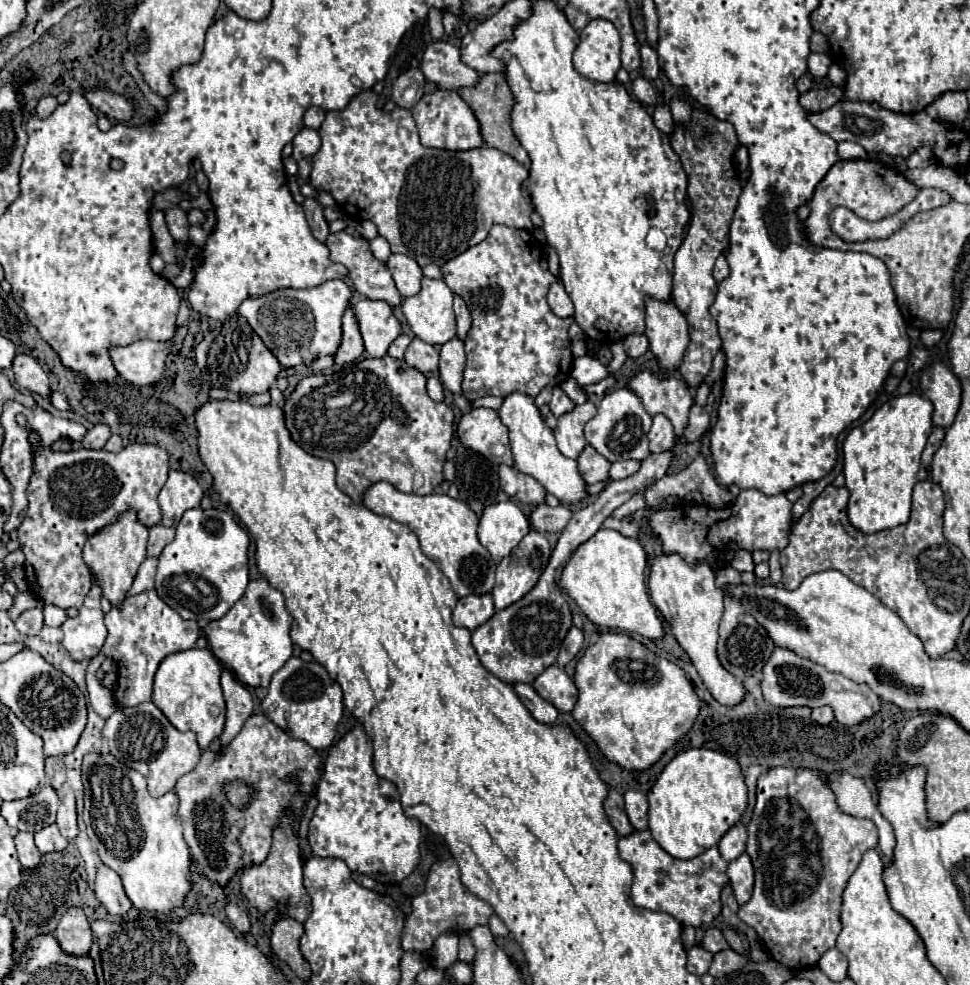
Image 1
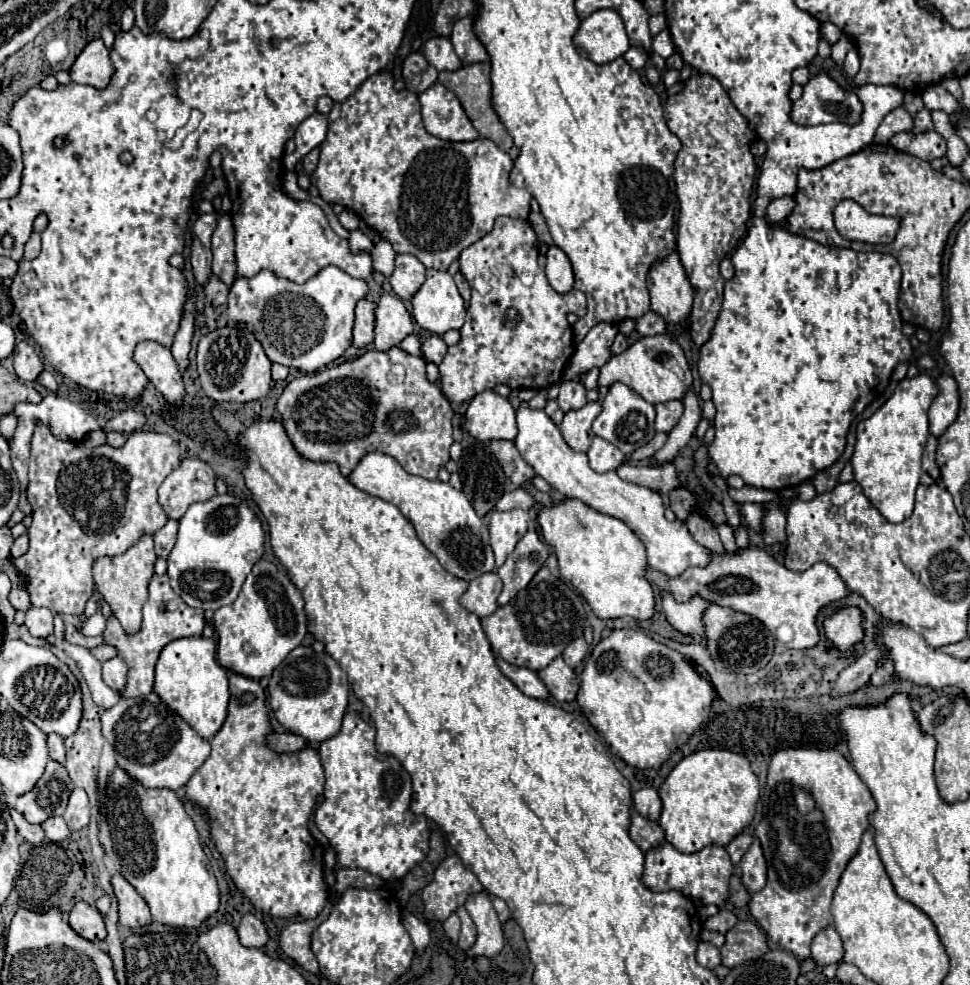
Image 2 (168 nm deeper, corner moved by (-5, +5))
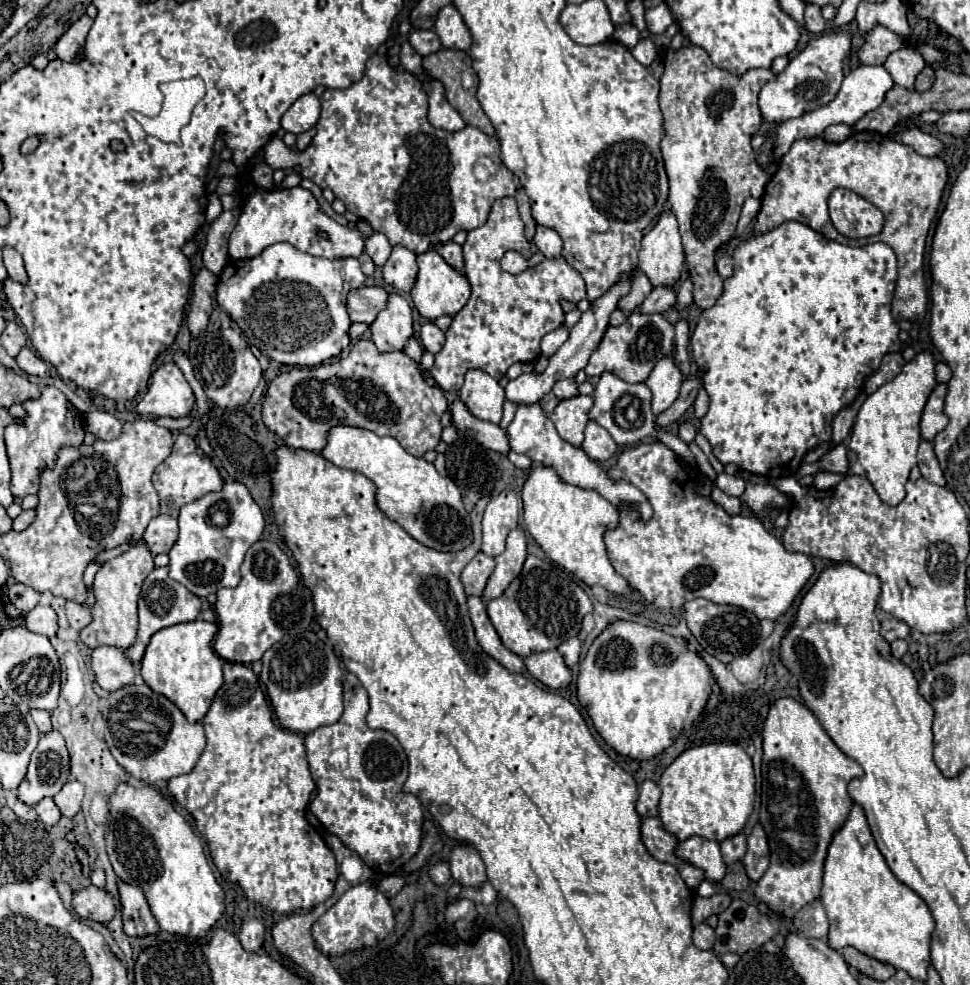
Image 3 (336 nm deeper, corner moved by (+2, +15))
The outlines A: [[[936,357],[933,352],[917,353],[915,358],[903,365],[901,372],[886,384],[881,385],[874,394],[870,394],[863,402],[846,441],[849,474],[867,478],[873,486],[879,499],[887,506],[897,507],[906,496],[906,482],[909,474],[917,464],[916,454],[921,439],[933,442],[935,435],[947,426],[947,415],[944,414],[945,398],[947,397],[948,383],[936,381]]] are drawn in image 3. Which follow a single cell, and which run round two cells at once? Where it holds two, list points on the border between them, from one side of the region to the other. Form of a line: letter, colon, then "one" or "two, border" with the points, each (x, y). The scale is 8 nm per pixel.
A: two, border (937, 383), (930, 391), (921, 412), (919, 431), (922, 438)

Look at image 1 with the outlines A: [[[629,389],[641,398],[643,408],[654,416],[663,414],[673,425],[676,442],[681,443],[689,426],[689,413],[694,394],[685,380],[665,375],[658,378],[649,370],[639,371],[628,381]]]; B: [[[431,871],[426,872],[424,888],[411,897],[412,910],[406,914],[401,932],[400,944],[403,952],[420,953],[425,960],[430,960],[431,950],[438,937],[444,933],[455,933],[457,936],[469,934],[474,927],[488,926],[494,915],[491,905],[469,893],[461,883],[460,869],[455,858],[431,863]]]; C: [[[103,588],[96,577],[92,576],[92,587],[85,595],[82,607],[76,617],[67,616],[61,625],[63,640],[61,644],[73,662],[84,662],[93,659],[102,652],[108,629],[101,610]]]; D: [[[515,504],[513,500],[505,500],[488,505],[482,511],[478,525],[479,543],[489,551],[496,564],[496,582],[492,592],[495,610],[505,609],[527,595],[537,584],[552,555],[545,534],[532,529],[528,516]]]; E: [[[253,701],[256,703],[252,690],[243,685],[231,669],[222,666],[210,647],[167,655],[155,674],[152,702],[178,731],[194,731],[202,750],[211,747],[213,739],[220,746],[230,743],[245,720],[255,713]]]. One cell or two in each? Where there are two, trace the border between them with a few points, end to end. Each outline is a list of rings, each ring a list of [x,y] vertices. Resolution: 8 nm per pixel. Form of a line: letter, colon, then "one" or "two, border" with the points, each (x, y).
A: one
B: one
C: one
D: two, border (532, 529), (508, 555), (496, 564)
E: two, border (223, 667), (219, 676), (219, 684), (225, 704), (225, 719), (218, 741)

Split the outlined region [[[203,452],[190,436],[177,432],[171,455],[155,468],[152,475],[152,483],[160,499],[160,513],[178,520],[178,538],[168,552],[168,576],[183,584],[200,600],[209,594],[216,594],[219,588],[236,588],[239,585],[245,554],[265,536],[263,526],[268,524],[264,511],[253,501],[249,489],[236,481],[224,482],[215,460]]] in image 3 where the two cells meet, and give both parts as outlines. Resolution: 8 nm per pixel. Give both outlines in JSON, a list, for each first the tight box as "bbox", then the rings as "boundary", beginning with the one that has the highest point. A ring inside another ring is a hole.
[{"bbox":[152,432,224,519],"boundary":[[[180,432],[175,434],[171,455],[155,468],[152,475],[152,483],[160,499],[161,514],[177,519],[184,504],[198,500],[205,494],[219,492],[223,487],[224,478],[219,474],[215,460],[210,459],[203,452],[198,443],[187,434]]]},{"bbox":[168,482,268,600],"boundary":[[[224,482],[219,492],[205,494],[198,500],[184,504],[177,517],[179,534],[177,541],[168,552],[168,576],[183,584],[191,594],[203,600],[209,594],[216,594],[219,588],[236,588],[241,580],[241,565],[244,562],[247,550],[262,539],[263,526],[268,521],[262,508],[253,501],[253,497],[242,483]]]}]

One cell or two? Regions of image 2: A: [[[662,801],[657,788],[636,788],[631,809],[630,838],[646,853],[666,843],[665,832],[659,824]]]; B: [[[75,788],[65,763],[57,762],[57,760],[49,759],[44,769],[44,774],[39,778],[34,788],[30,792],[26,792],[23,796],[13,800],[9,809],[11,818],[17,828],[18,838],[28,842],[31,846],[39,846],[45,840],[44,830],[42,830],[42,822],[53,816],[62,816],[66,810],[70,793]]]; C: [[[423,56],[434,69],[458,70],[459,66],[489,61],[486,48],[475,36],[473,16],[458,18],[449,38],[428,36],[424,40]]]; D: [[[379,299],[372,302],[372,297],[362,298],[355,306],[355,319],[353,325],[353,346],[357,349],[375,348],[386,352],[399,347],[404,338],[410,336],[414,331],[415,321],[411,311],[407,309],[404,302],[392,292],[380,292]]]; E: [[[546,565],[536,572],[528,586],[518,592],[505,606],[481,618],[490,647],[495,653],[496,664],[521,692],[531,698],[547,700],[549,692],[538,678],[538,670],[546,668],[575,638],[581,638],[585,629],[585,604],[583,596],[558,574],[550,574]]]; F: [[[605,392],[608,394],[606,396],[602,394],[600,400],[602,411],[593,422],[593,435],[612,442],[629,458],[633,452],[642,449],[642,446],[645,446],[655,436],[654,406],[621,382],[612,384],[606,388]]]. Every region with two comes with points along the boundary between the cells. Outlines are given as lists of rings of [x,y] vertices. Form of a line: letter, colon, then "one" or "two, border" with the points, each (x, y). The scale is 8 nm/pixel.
A: two, border (633, 806), (647, 819), (658, 821)
B: two, border (10, 807), (15, 808), (28, 821), (41, 825)
C: two, border (449, 38), (454, 53), (462, 64)
D: two, border (377, 303), (374, 310), (372, 345)
E: two, border (495, 655), (501, 656), (513, 665), (529, 667), (537, 672)
F: one

